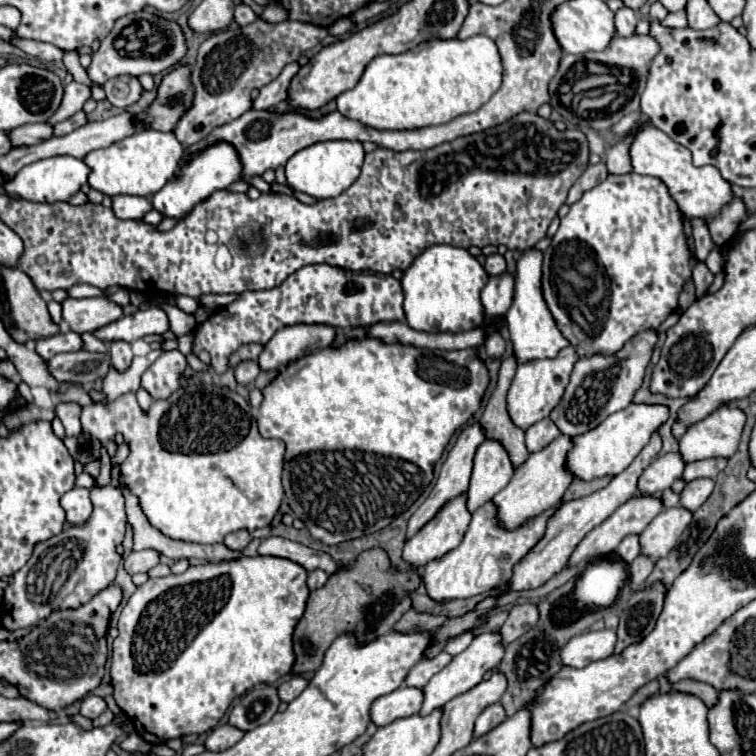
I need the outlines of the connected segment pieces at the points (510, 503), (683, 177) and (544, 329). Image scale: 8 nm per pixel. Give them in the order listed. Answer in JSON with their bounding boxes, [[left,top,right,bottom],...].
[[492,434,572,530],[630,124,734,220],[506,250,568,364]]

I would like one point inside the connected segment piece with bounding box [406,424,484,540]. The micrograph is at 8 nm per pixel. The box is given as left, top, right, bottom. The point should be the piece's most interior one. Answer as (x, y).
(453, 480)

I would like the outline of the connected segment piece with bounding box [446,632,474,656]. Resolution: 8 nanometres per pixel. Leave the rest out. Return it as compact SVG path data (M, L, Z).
M470 632L470 634L462 634L462 636L458 636L458 638L454 638L454 640L450 640L448 644L446 644L446 652L450 654L450 656L456 656L456 654L460 654L460 652L464 652L468 646L470 646L470 642L472 642L472 638L474 638L474 634Z

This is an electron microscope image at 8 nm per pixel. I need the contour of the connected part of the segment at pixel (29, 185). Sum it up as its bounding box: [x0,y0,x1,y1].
[4,156,90,202]

